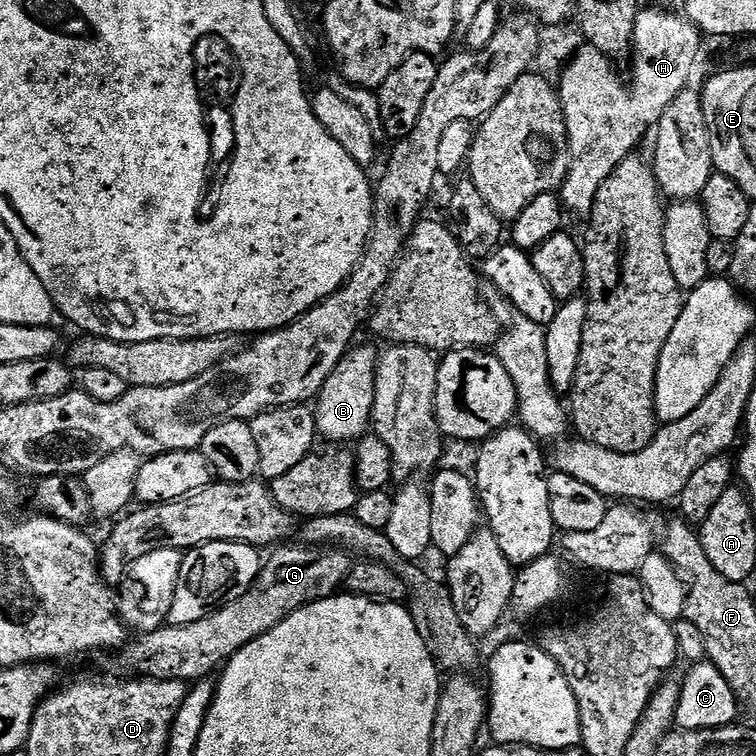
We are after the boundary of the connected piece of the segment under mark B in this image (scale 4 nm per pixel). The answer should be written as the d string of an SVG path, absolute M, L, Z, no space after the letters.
M364 344L353 346L345 352L344 357L334 366L330 378L322 386L320 395L314 401L316 431L328 440L349 440L355 442L369 431L372 423L372 406L376 388L377 349Z

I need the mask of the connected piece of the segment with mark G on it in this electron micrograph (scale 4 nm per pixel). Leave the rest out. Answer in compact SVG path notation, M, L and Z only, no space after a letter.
M289 543L287 546L276 546L260 565L260 572L255 582L250 587L231 598L224 600L219 607L197 621L185 625L172 625L167 622L160 625L152 632L145 632L131 644L125 643L119 649L116 664L121 668L121 673L132 678L147 678L149 680L182 680L195 682L209 677L221 666L228 663L228 659L236 652L241 652L250 642L254 642L262 634L266 634L283 622L290 614L308 604L324 600L328 596L335 596L345 587L348 575L354 560L343 548L326 548L323 546L303 546Z

